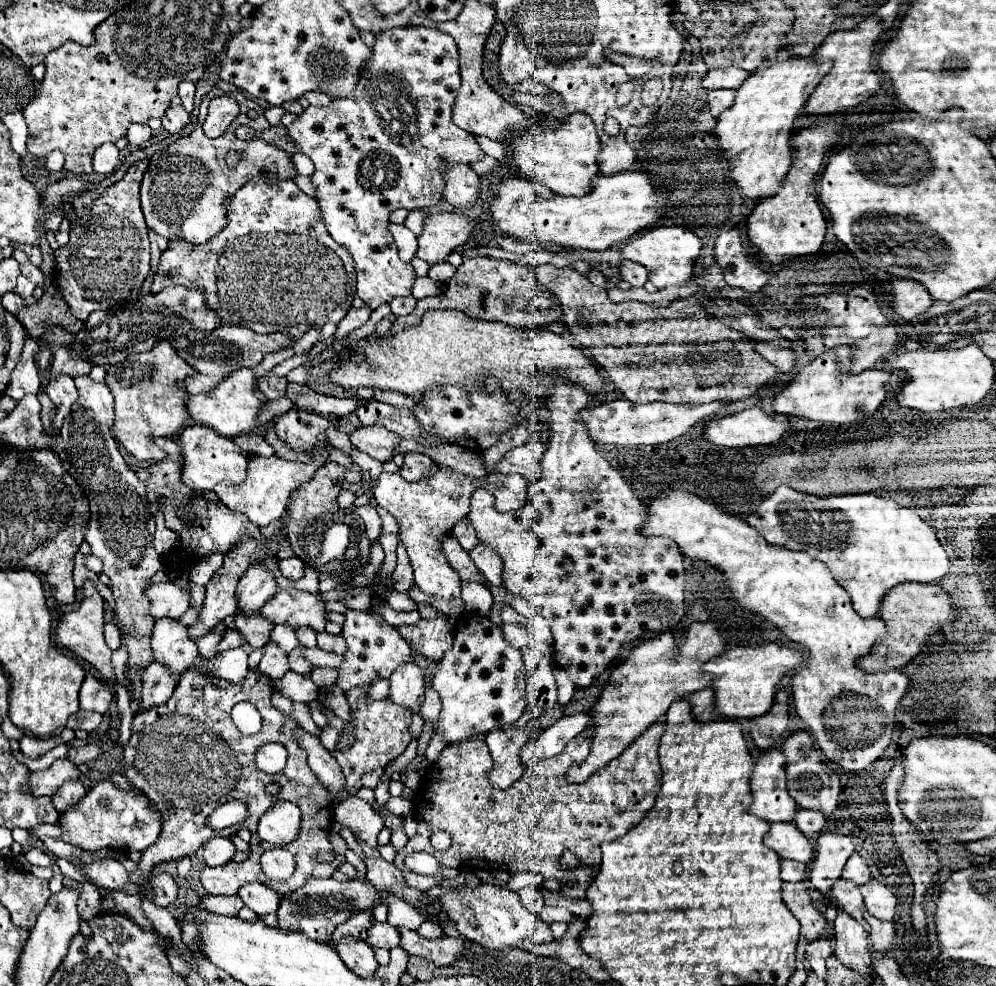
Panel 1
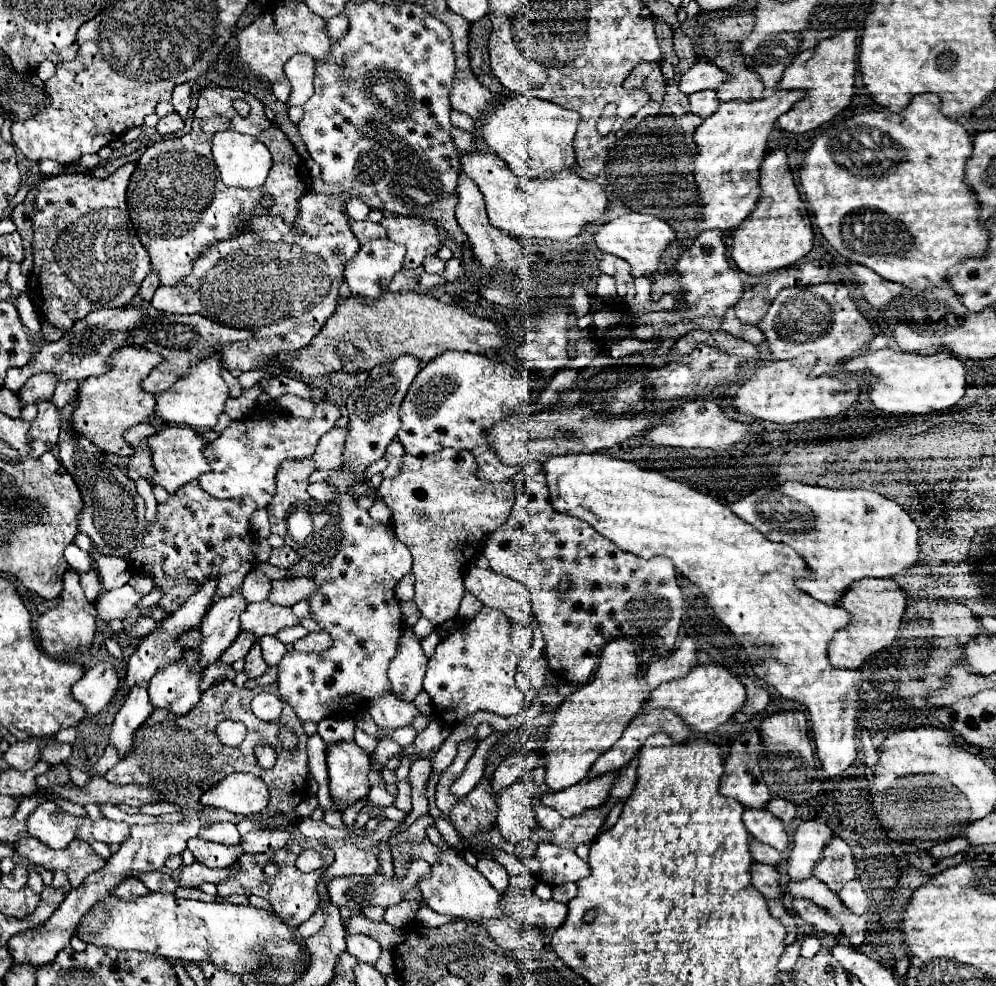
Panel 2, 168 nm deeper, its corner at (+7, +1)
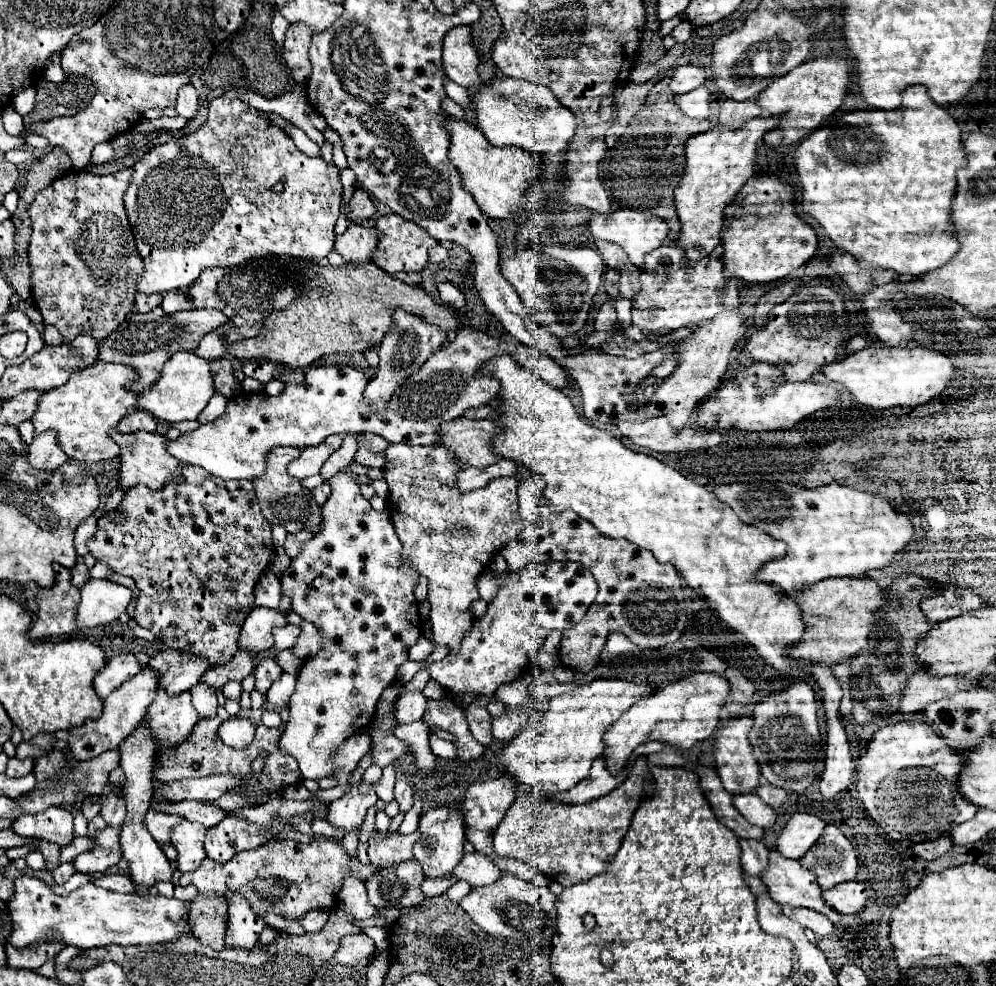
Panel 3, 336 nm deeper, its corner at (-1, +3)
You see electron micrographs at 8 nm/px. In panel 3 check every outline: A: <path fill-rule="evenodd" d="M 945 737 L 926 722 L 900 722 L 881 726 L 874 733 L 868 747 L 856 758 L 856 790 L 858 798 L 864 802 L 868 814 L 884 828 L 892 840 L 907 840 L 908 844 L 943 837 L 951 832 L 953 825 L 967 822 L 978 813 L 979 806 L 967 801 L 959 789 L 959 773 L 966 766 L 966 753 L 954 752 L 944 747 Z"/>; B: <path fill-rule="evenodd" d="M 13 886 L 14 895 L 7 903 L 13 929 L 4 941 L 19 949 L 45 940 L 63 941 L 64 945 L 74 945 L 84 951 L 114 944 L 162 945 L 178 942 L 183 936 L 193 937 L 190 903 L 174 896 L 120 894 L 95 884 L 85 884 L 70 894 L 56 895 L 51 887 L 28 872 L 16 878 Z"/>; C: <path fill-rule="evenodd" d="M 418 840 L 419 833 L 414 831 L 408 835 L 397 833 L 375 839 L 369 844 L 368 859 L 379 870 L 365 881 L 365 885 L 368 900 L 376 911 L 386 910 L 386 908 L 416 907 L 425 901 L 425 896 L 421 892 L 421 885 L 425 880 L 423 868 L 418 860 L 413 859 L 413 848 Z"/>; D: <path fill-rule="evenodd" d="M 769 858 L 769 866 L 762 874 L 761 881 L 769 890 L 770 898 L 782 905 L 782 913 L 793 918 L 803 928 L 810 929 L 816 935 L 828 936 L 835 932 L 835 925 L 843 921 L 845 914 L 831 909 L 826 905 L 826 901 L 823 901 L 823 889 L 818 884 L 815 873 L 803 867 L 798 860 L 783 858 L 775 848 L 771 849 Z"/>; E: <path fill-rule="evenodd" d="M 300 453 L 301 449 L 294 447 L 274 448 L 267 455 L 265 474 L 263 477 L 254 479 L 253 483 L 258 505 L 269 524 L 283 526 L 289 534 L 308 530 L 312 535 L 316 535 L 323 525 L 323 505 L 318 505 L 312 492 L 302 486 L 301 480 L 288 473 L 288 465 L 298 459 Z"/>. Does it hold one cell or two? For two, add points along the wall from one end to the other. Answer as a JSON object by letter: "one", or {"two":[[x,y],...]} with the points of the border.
{"A":"one","B":"one","C":{"two":[[413,859],[407,859],[396,865],[379,869]]},"D":{"two":[[782,905],[810,907],[823,913],[835,924]]},"E":"one"}

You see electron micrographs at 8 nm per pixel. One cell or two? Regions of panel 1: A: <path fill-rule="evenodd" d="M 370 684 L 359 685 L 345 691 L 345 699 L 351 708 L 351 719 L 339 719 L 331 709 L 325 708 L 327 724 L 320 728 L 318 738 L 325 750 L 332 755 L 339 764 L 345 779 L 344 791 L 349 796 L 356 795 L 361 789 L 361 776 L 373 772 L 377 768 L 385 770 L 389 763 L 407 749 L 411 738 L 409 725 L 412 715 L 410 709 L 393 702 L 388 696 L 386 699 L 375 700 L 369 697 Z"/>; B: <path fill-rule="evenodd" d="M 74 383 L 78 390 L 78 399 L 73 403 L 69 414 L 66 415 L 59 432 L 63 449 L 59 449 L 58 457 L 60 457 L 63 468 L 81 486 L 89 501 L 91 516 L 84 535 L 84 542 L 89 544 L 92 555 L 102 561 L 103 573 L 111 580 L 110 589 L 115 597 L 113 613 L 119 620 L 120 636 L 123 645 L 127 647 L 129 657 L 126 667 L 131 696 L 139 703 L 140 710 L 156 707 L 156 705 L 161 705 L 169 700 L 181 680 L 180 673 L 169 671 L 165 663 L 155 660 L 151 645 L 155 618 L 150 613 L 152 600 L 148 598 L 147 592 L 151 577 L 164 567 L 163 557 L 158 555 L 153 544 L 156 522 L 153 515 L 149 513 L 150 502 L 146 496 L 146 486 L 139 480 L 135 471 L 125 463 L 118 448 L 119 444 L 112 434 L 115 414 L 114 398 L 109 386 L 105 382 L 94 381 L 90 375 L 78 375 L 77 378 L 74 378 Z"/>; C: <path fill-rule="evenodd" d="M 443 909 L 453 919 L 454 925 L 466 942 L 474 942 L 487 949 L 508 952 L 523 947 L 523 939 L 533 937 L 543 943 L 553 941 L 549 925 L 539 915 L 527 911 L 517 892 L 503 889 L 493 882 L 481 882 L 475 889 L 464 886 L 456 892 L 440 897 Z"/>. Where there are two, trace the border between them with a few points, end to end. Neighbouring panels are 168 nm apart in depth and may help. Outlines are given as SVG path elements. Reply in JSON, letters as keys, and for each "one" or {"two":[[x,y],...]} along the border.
{"A":"one","B":{"two":[[154,659],[143,673],[139,704]]},"C":"one"}

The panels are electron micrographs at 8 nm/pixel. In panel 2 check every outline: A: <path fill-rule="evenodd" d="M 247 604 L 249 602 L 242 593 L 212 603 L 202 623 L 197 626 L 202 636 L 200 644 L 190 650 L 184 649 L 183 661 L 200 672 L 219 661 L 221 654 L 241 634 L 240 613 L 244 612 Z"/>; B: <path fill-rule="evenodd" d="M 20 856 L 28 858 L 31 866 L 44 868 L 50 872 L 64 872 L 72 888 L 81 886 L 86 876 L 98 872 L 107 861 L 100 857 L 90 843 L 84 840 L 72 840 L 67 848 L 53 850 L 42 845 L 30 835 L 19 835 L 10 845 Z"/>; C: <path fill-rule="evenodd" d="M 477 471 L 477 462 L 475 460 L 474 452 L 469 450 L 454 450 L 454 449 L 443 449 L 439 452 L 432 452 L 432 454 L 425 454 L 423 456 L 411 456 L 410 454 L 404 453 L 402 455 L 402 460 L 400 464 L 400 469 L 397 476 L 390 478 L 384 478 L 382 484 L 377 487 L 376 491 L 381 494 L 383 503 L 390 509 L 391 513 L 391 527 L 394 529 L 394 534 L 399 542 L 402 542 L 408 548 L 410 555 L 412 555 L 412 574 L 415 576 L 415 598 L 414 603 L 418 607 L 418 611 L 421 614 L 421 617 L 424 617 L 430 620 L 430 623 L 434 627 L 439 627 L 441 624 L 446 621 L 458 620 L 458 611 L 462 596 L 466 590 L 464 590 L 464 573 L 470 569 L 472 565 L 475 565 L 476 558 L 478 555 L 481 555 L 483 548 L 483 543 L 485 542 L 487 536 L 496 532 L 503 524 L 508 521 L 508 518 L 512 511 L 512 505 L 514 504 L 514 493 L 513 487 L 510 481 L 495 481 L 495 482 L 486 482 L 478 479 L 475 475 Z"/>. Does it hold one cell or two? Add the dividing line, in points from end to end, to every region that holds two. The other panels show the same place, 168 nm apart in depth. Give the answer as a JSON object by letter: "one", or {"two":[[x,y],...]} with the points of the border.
{"A":"one","B":"one","C":"one"}

